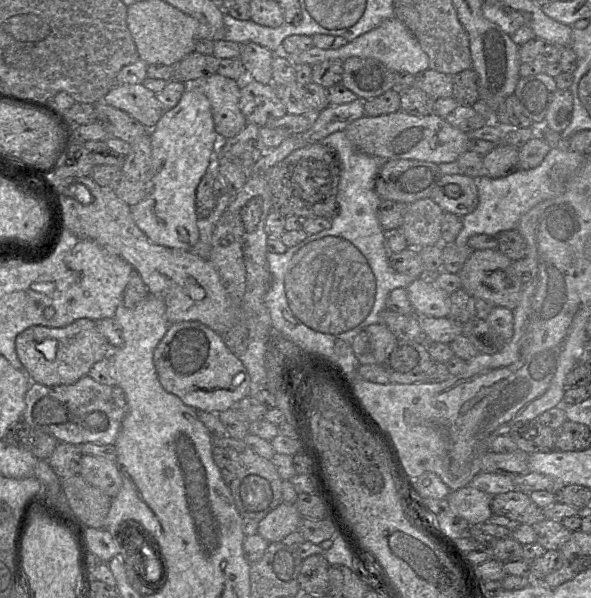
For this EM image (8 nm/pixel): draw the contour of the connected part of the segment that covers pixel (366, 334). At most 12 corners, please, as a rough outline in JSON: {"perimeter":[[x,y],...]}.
{"perimeter":[[384,323],[366,326],[352,349],[360,365],[382,365],[396,339]]}

